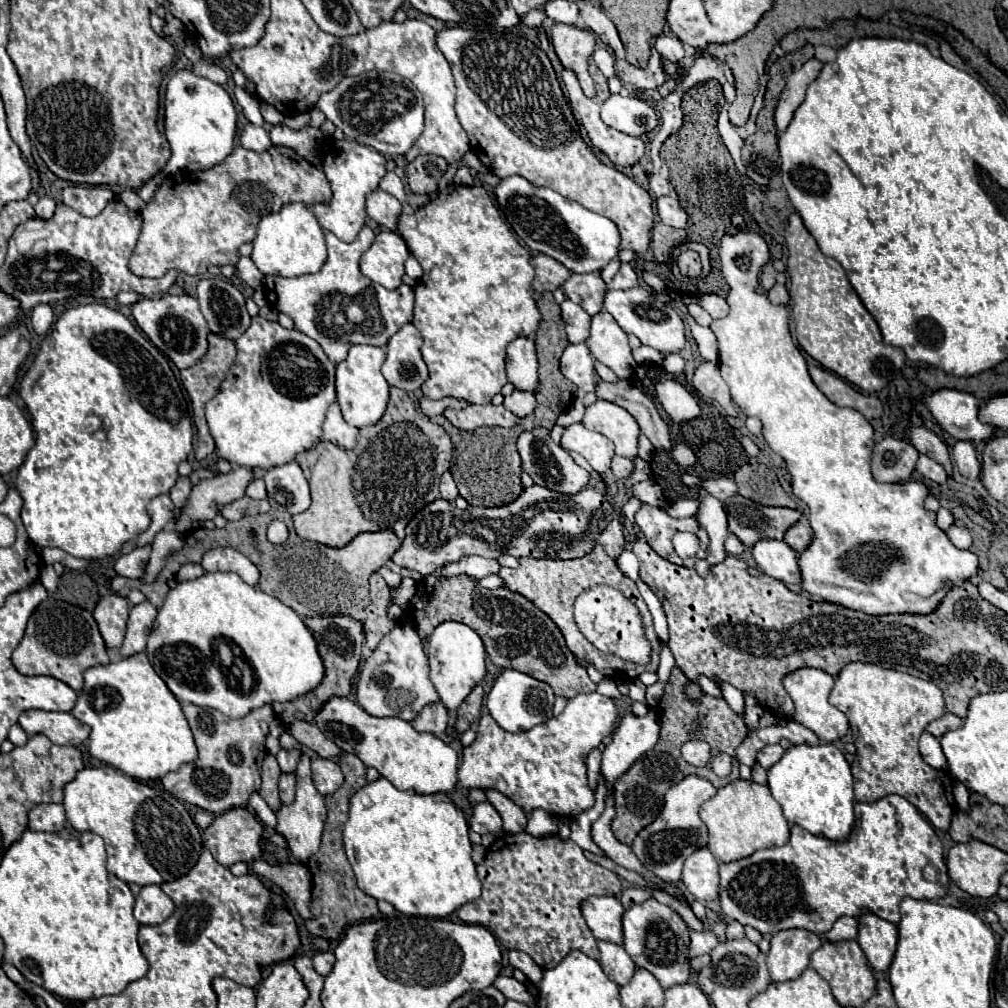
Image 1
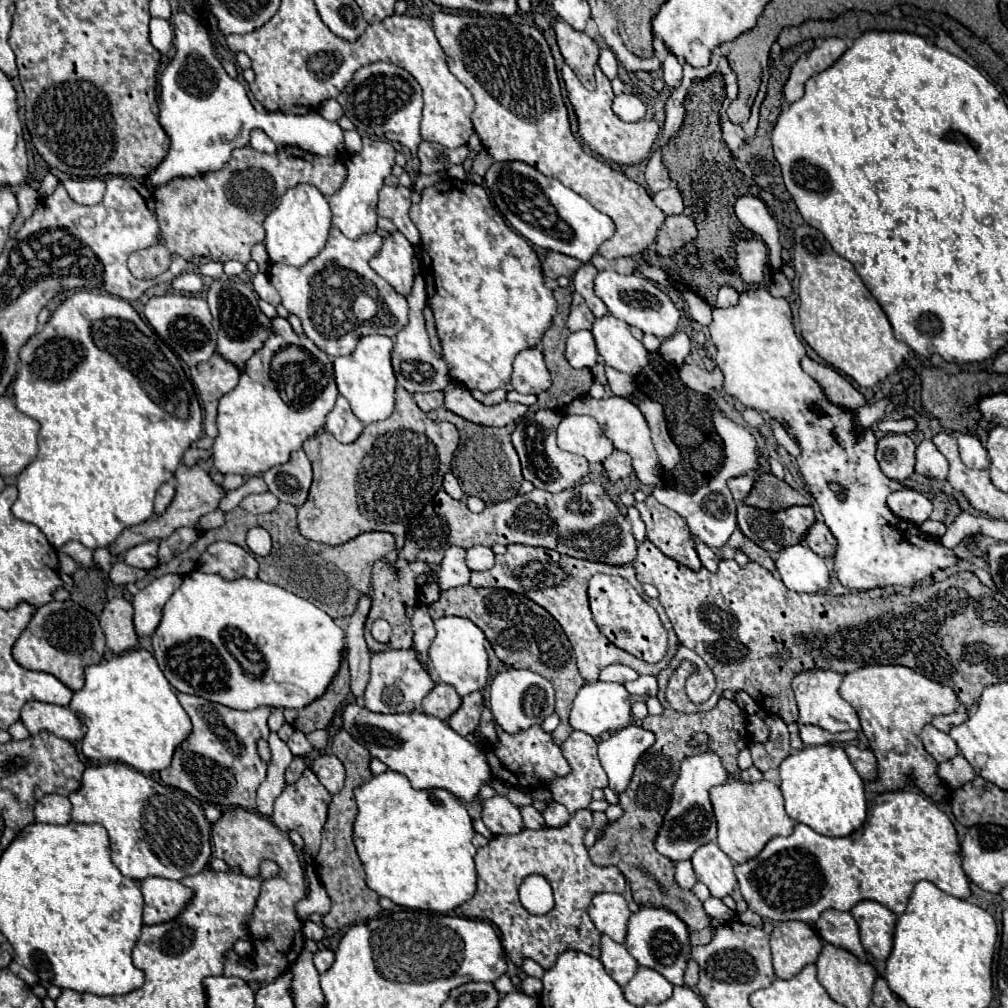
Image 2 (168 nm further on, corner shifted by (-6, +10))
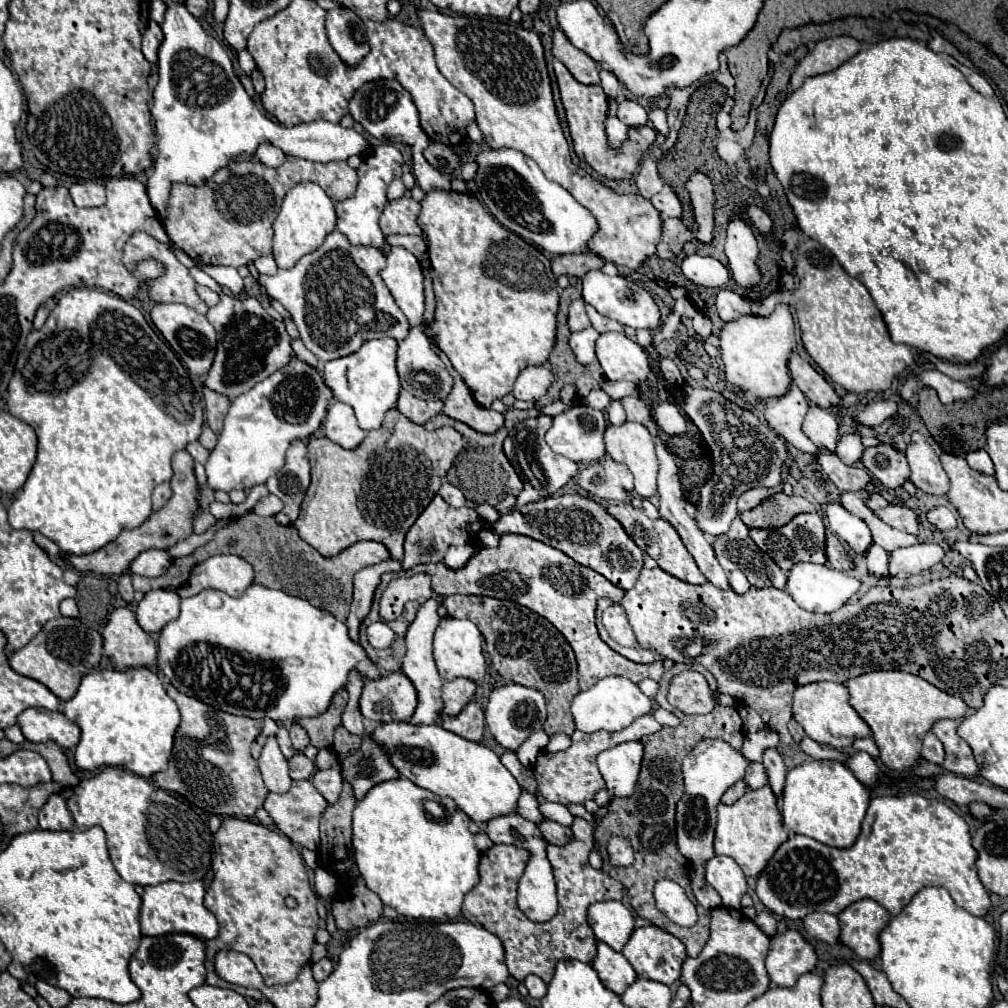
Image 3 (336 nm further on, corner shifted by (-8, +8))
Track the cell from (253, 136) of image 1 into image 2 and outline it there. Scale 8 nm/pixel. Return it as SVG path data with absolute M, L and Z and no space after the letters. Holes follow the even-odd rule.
M259 128L257 130L253 130L251 132L251 142L249 142L255 150L259 150L259 152L267 152L267 154L273 154L273 152L277 152L277 144L265 134L265 132L261 132Z

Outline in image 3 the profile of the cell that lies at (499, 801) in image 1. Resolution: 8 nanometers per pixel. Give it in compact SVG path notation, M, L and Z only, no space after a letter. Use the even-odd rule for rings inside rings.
M545 820L539 824L543 836L547 842L555 844L555 846L565 846L567 842L571 842L573 834L571 834L571 828L569 826L561 826L557 822L551 822L551 820Z

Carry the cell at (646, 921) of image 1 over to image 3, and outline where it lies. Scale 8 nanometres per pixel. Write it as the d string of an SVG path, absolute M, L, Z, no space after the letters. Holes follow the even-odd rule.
M657 926L635 928L635 932L631 934L629 942L623 948L623 956L629 960L629 964L633 966L633 970L637 972L639 978L655 980L655 982L661 982L661 984L667 984L667 986L673 984L679 978L681 964L687 958L683 942L677 940L675 936L667 934L665 930L657 928Z

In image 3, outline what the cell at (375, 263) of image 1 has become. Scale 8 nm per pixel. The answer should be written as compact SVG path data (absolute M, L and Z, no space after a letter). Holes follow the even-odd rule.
M395 246L387 254L387 268L381 270L381 278L387 284L397 306L407 316L409 328L423 324L425 294L419 260L401 246Z

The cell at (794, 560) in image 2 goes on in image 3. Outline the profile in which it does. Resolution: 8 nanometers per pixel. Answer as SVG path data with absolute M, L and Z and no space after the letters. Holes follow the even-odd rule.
M795 564L793 570L787 574L787 588L785 592L805 610L817 612L817 614L831 614L839 610L847 600L861 588L861 582L847 576L845 572L839 572L831 566L823 564Z

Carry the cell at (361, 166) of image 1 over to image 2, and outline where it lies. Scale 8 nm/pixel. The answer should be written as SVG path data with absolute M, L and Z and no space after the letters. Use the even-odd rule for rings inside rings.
M363 138L361 152L347 154L343 158L343 164L347 168L347 178L337 194L329 198L329 206L333 212L333 226L337 226L347 238L359 238L365 232L375 232L377 228L377 192L383 186L385 176L391 174L391 168L395 164L395 148L391 142L379 140L379 138Z

